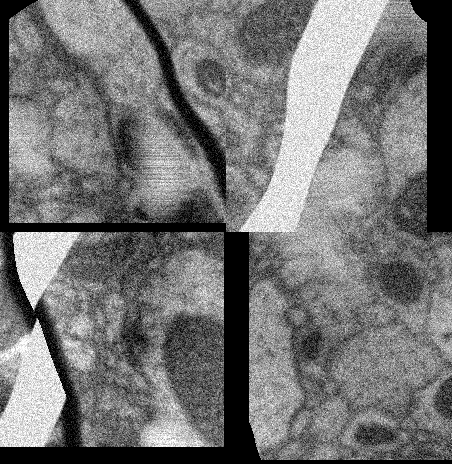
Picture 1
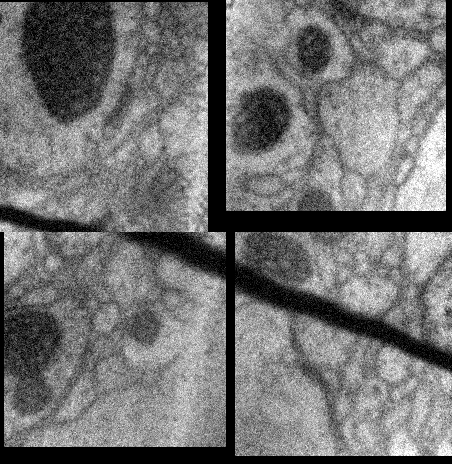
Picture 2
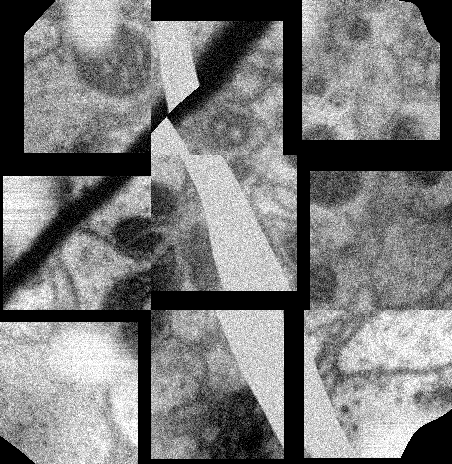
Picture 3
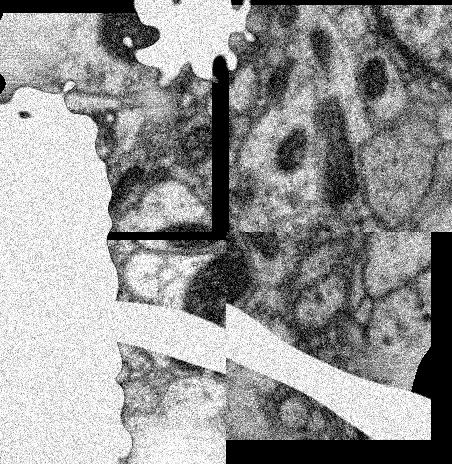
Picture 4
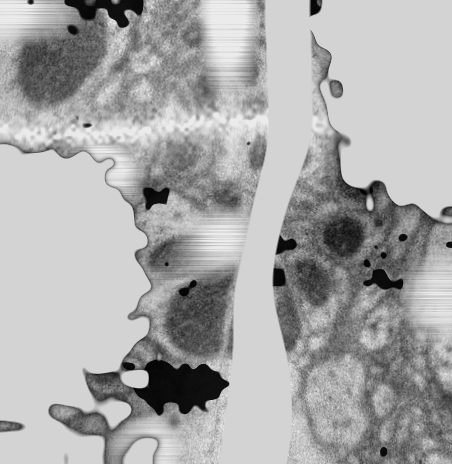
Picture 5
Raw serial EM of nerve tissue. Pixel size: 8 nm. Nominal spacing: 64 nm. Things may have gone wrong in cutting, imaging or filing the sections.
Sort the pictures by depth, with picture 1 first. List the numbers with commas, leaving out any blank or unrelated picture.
1, 2, 3, 4, 5

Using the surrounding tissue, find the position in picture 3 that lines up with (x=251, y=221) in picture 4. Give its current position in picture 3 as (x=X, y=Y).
(x=195, y=213)

